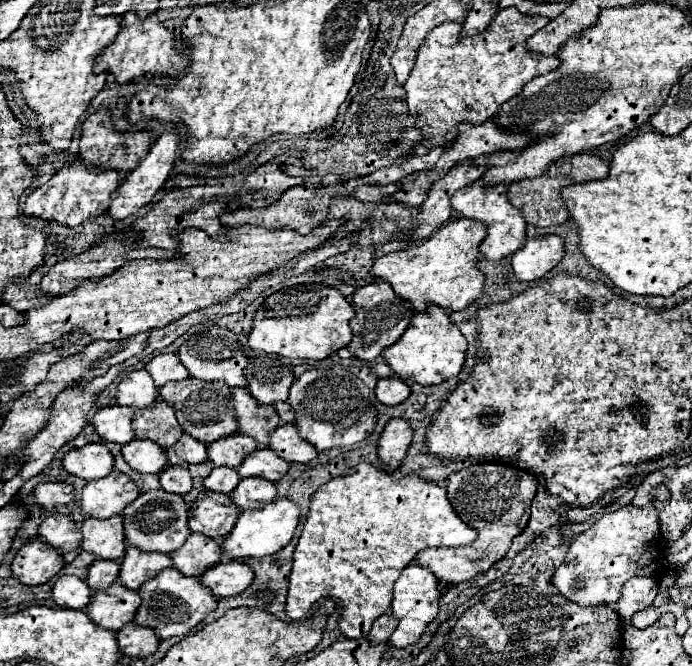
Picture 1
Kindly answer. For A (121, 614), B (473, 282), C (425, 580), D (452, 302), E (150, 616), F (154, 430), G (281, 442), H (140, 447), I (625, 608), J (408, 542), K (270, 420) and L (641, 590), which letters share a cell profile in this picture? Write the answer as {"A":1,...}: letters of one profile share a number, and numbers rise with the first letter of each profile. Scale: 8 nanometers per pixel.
{"A":1,"B":2,"C":3,"D":2,"E":4,"F":5,"G":6,"H":7,"I":8,"J":9,"K":10,"L":8}

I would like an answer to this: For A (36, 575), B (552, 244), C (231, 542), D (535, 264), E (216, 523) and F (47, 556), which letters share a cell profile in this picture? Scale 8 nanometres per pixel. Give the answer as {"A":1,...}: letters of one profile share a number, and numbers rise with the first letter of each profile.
{"A":1,"B":2,"C":3,"D":2,"E":4,"F":1}

